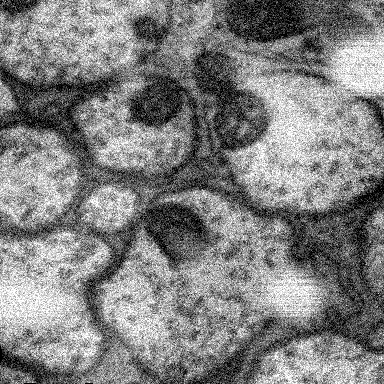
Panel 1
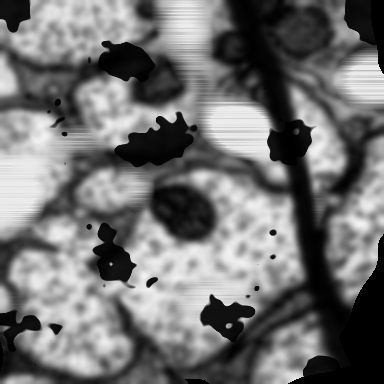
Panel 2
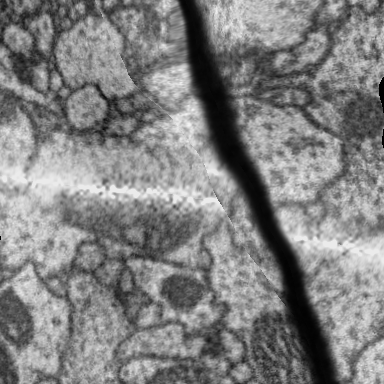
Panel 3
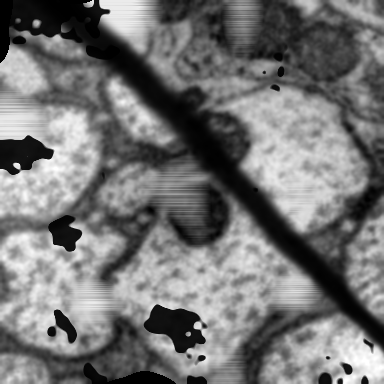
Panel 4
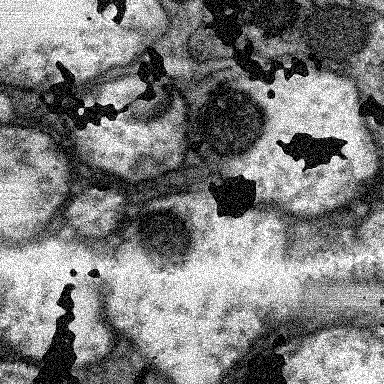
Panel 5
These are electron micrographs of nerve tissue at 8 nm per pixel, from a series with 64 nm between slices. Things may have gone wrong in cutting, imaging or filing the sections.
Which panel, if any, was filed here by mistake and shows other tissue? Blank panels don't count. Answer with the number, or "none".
3

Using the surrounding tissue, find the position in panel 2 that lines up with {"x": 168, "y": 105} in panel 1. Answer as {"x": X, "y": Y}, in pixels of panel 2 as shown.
{"x": 171, "y": 85}

